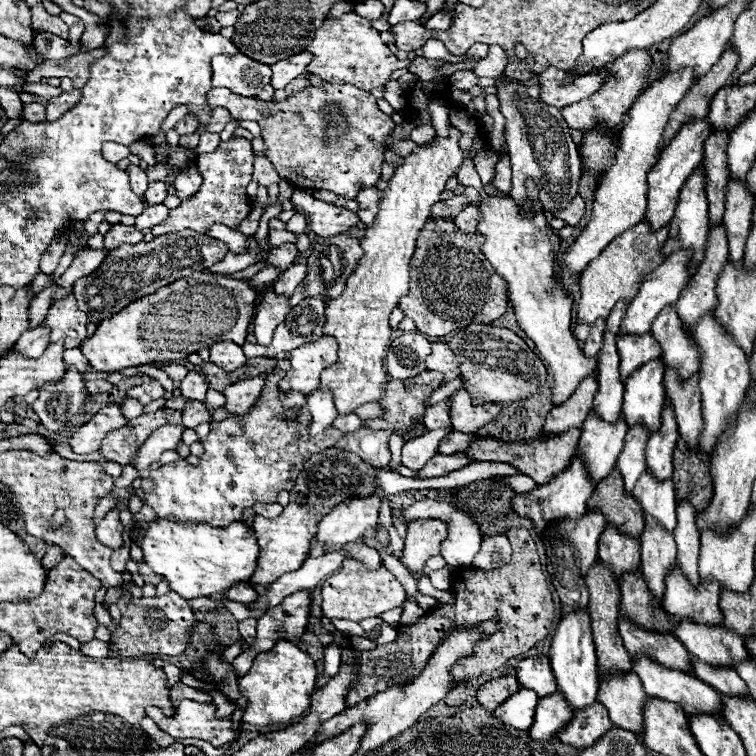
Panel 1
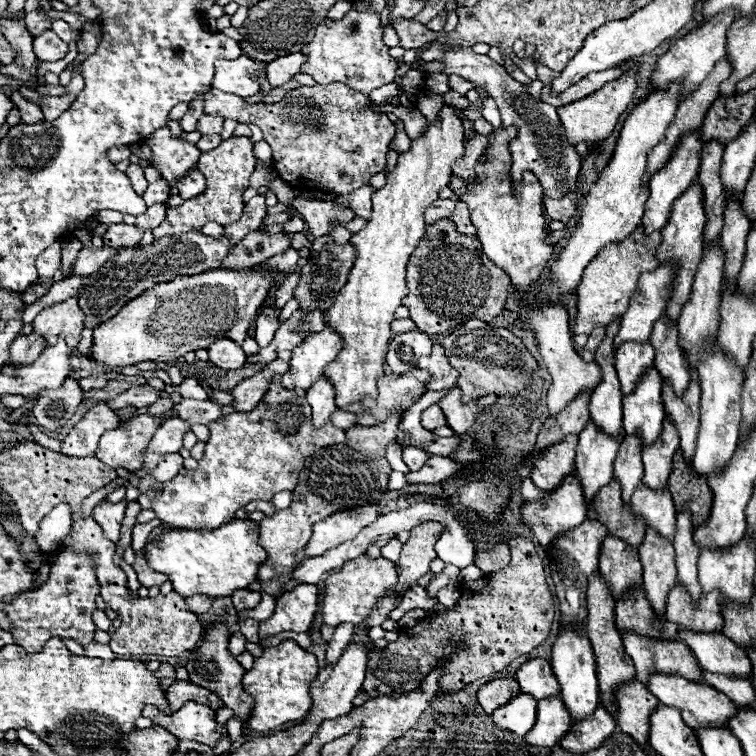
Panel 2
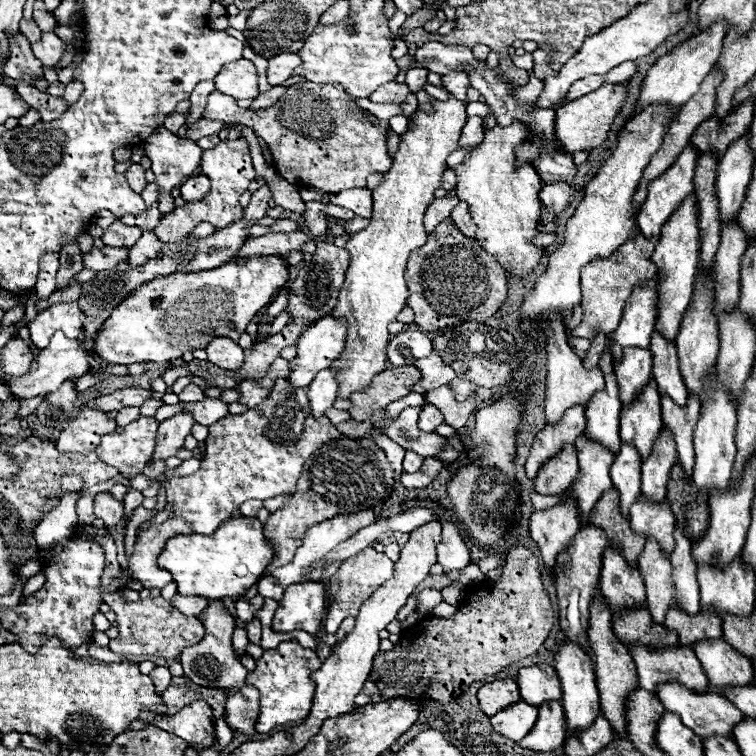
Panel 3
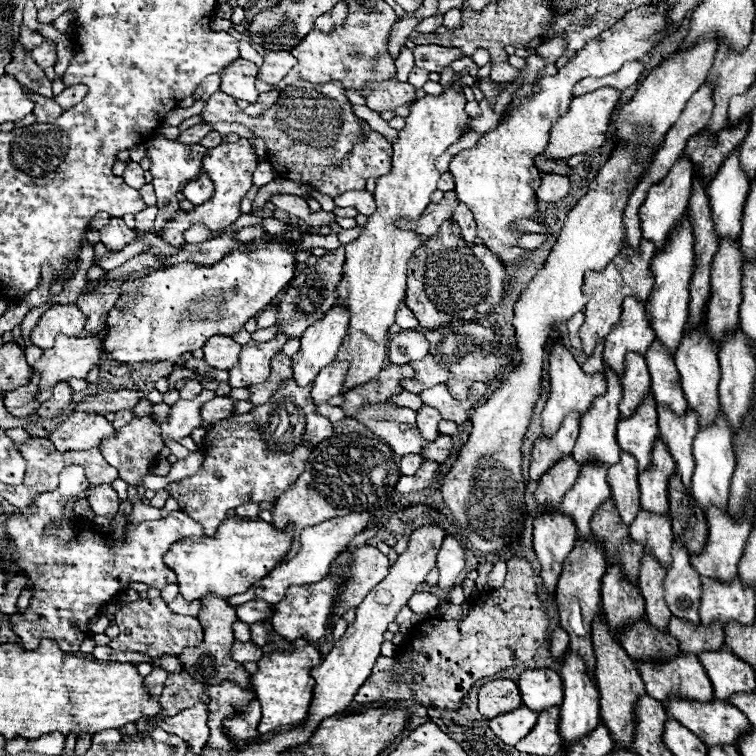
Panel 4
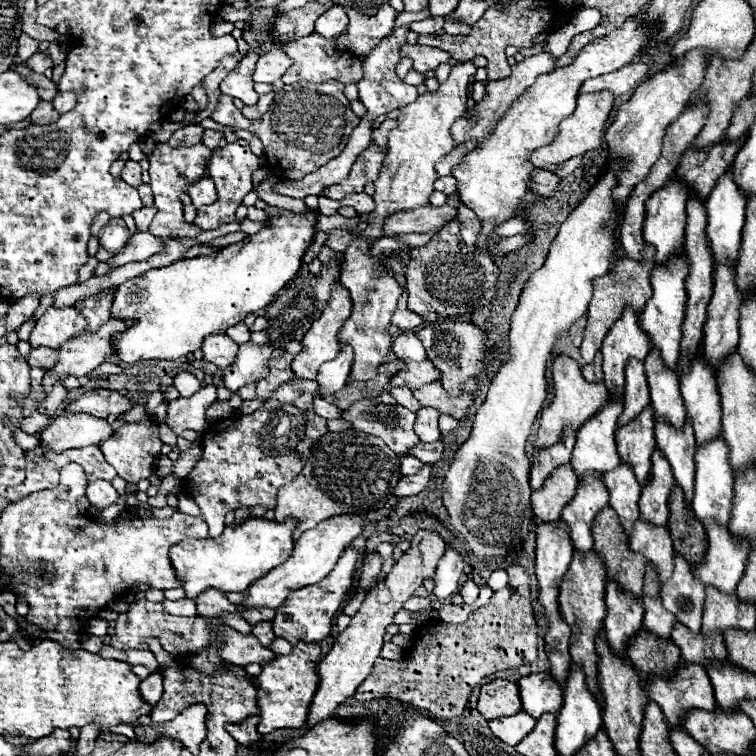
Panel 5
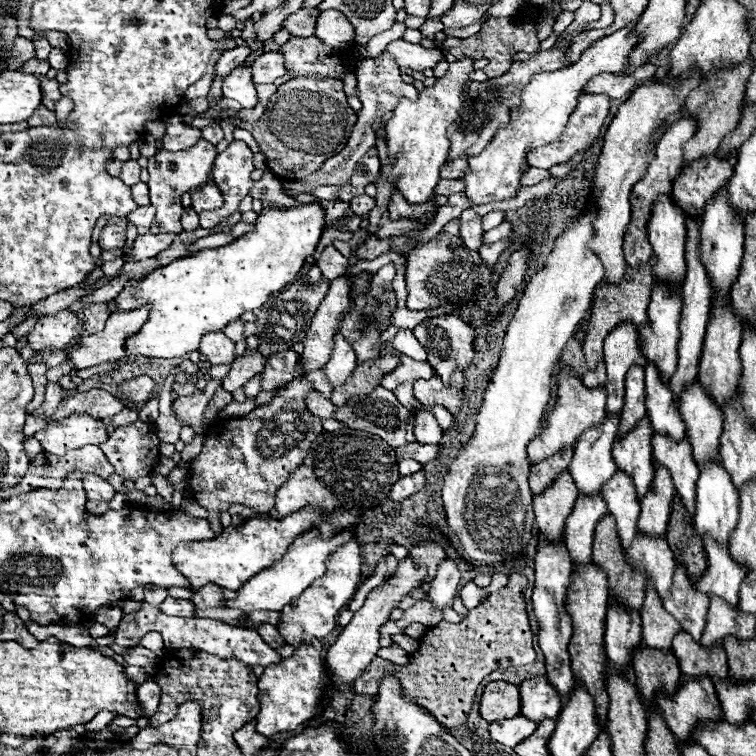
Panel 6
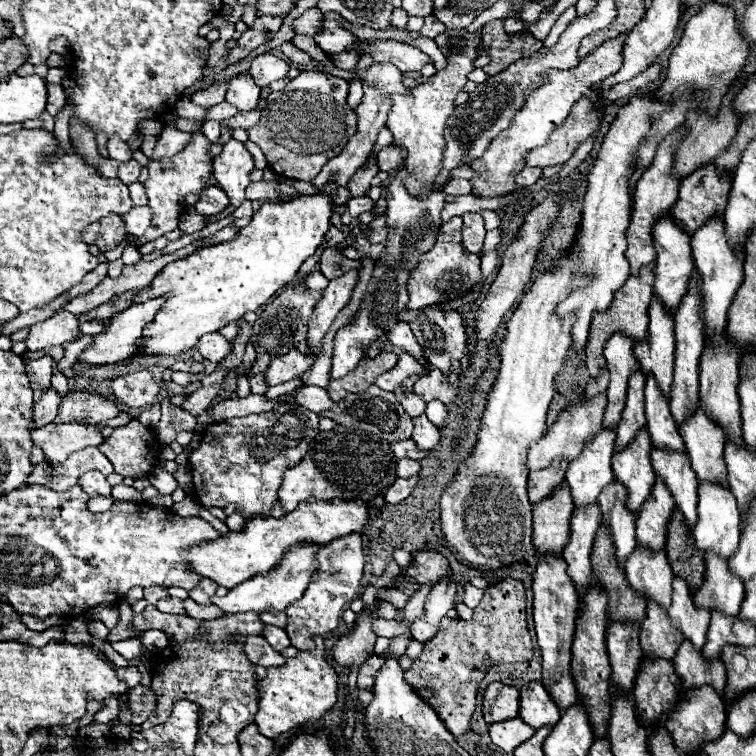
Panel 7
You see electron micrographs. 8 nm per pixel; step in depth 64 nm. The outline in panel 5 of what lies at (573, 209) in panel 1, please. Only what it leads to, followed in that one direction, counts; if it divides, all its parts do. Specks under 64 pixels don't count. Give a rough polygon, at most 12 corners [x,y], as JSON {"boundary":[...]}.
{"boundary":[[534,170],[530,188],[544,198],[558,192],[554,172]]}

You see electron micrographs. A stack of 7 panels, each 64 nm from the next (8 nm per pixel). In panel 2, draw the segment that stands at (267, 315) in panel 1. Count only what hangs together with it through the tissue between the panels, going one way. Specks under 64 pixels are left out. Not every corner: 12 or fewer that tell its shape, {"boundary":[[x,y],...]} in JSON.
{"boundary":[[270,298],[258,318],[254,340],[272,342],[280,326],[280,310]]}

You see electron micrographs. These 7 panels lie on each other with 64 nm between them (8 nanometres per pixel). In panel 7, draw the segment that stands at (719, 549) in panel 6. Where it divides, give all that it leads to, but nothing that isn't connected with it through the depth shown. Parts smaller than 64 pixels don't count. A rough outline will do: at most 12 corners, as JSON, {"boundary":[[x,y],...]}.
{"boundary":[[706,554],[696,602],[738,616],[744,584],[728,560]]}

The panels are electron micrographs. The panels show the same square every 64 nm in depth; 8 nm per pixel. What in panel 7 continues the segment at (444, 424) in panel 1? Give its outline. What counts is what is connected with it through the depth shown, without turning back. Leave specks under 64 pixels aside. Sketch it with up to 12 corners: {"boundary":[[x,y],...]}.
{"boundary":[[422,414],[414,420],[412,440],[422,450],[440,442],[440,430]]}

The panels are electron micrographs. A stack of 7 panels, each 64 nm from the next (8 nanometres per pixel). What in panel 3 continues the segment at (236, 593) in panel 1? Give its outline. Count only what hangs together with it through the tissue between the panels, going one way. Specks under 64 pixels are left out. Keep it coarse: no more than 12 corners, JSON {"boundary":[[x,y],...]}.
{"boundary":[[238,596],[236,618],[248,622],[262,608],[264,598]]}

